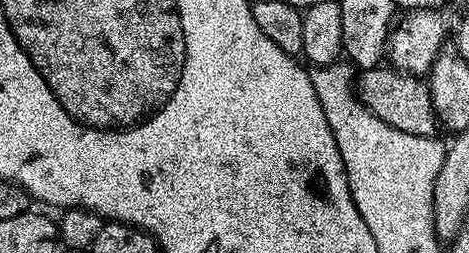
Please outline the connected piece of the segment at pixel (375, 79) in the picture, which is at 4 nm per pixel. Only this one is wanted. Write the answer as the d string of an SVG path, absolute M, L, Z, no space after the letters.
M392 67L384 68L363 70L354 81L356 96L371 113L378 115L378 119L390 123L390 127L406 135L435 138L438 122L427 80L421 79L415 73L397 71Z

